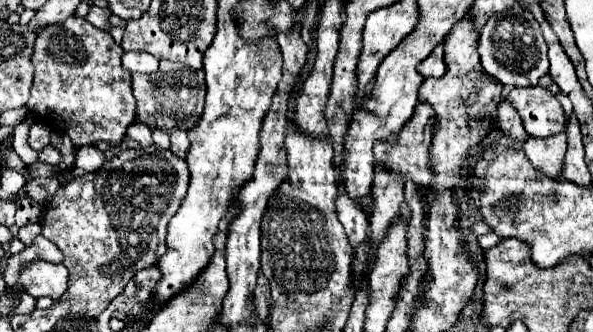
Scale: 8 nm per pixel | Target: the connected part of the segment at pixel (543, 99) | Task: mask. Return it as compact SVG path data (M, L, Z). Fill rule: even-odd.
M541 85L515 87L507 99L521 115L531 137L551 137L565 129L565 111L549 89Z

